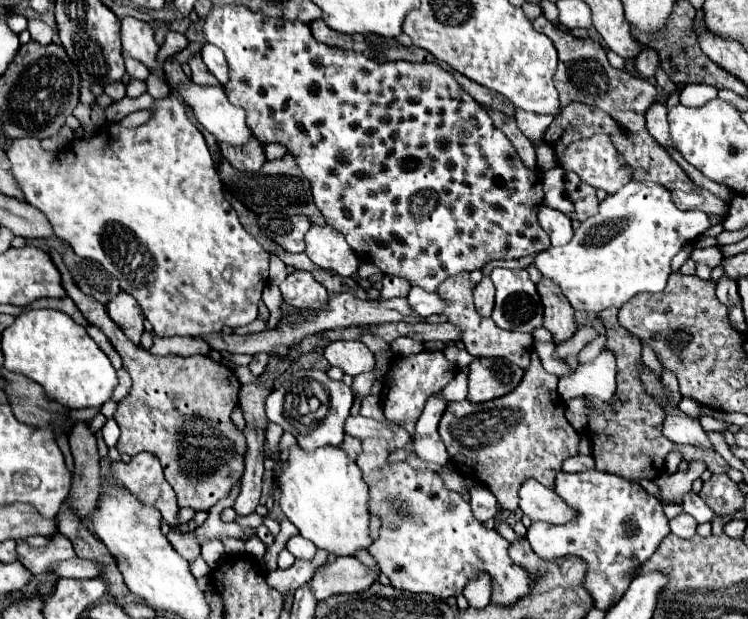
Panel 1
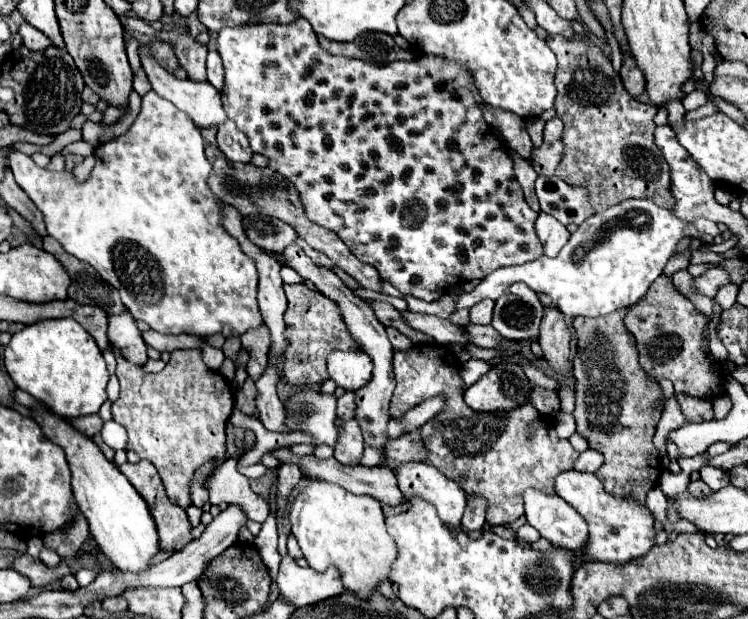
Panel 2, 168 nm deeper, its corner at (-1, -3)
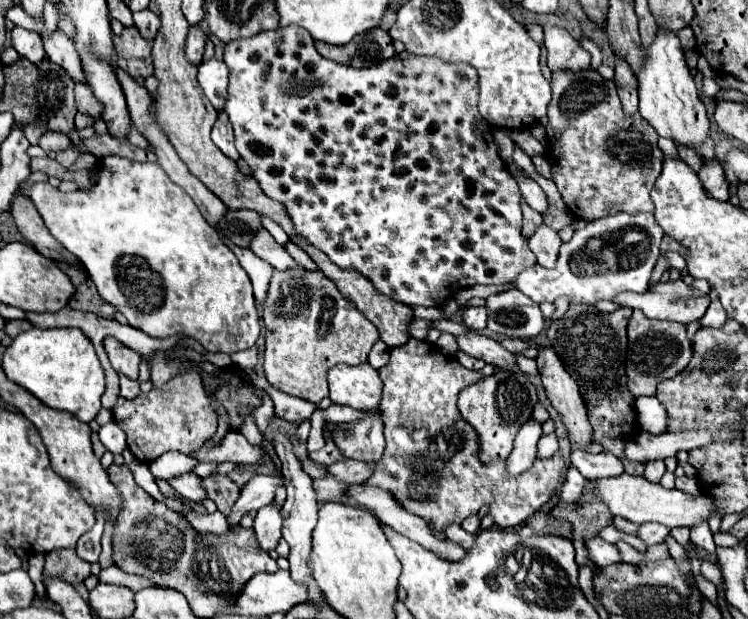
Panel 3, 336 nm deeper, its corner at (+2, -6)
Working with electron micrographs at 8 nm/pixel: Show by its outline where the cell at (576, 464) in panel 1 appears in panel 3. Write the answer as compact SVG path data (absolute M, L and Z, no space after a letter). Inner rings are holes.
M574 451L570 455L570 463L586 477L586 479L602 479L602 477L614 477L620 475L622 463L610 455L610 453L598 453L598 455L590 455L590 453L582 453L582 451Z

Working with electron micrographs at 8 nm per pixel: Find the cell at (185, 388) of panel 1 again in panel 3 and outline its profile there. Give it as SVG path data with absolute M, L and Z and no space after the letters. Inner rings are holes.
M198 371L176 373L162 387L150 389L150 393L140 393L134 399L118 397L116 407L112 409L114 421L122 427L128 437L128 449L142 463L152 463L168 451L180 451L192 455L200 451L206 439L216 433L218 421L216 413L210 407L210 399L204 391Z

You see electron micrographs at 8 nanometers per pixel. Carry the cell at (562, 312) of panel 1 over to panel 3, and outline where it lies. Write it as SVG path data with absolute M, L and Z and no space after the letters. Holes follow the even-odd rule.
M550 347L538 351L536 363L546 395L552 401L554 409L562 415L562 421L570 431L570 439L588 445L592 427L588 423L586 405L580 397L578 383L566 373L560 357Z

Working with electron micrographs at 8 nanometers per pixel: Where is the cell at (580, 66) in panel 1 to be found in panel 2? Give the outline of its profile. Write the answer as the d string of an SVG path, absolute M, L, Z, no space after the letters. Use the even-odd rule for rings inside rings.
M549 36L547 44L553 48L559 60L559 68L555 74L555 86L557 86L555 110L557 118L561 118L565 124L563 128L565 150L563 150L563 160L555 170L555 176L559 176L563 182L571 186L587 188L589 202L595 214L629 198L647 198L661 208L671 208L669 168L653 138L655 132L653 116L657 114L657 108L631 98L623 88L619 74L613 70L609 58L583 36L577 36L571 42L563 40L561 36Z

